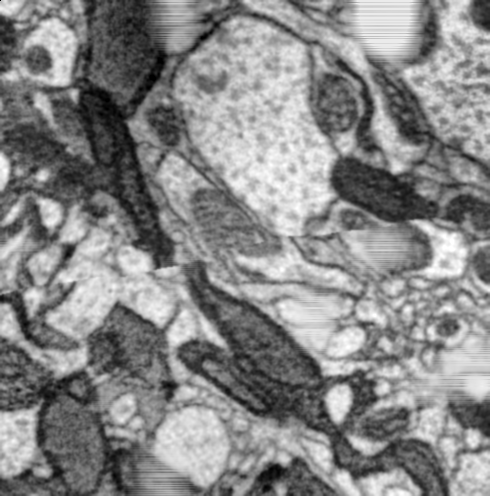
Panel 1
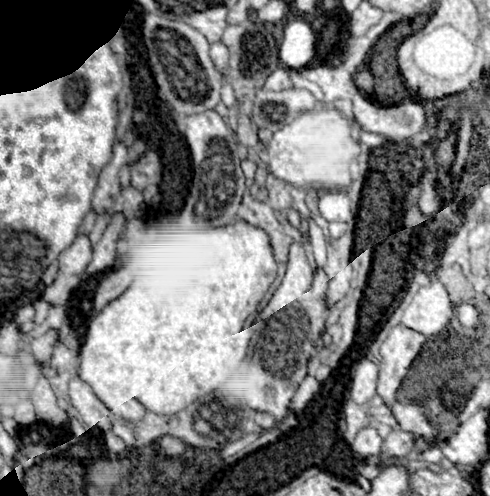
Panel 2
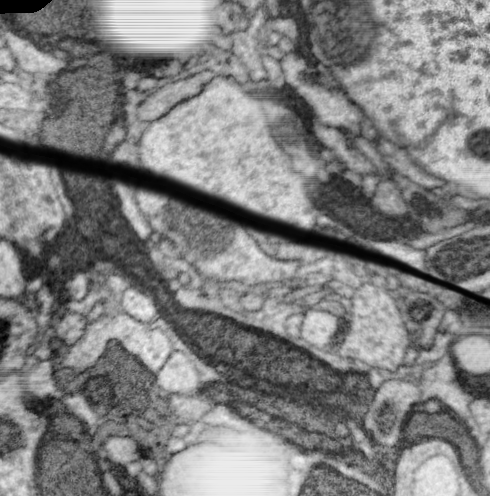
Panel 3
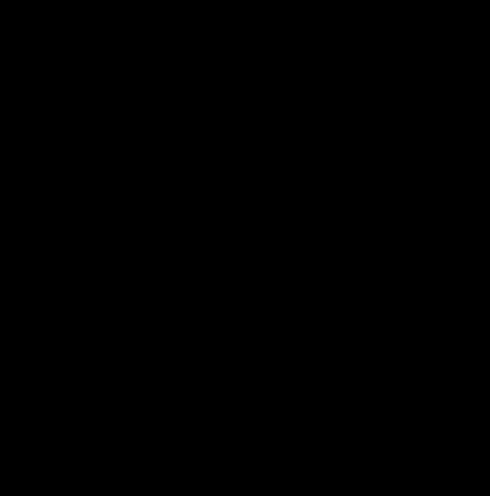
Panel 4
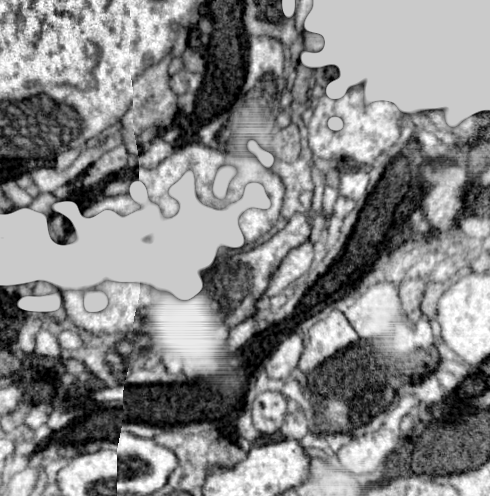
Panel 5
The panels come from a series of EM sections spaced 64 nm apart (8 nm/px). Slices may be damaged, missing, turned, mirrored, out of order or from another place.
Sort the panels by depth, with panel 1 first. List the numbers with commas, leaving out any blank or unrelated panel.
1, 3, 2, 5

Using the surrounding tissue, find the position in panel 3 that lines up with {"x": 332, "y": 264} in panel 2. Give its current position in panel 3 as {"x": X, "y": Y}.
{"x": 259, "y": 313}

